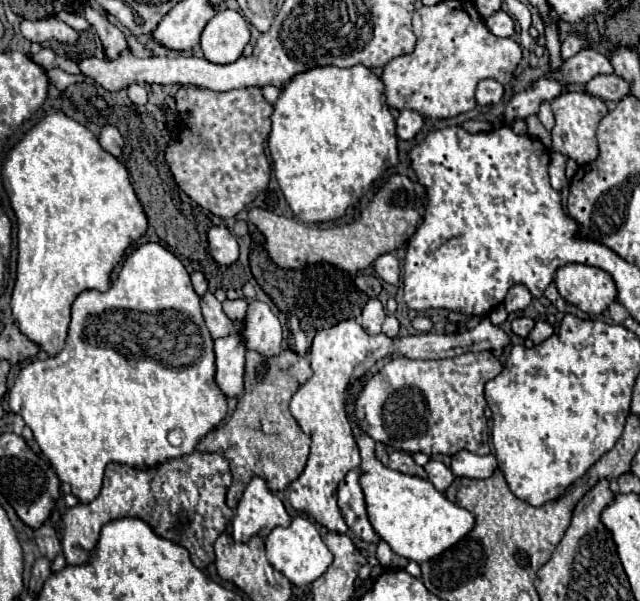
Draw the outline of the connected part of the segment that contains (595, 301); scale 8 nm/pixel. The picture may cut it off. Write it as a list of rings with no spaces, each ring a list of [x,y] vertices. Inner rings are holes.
[[[565,264],[563,268],[557,270],[557,278],[555,278],[557,290],[559,294],[569,302],[579,306],[583,312],[597,316],[601,314],[611,302],[615,302],[617,298],[617,288],[613,278],[601,270],[601,268],[593,268],[593,266],[585,266],[585,264]]]

